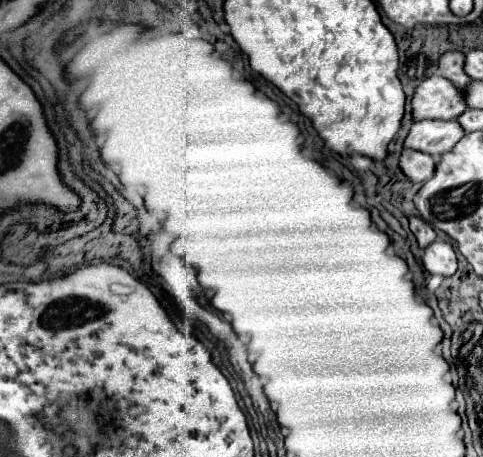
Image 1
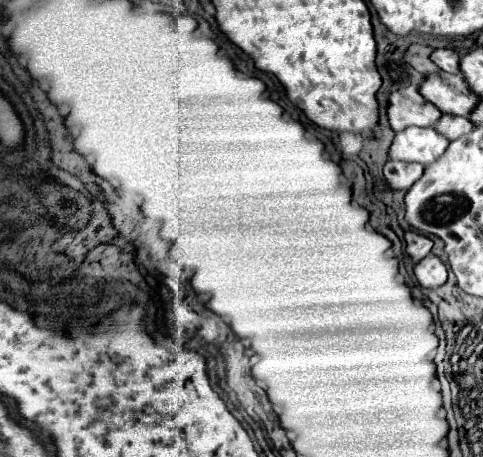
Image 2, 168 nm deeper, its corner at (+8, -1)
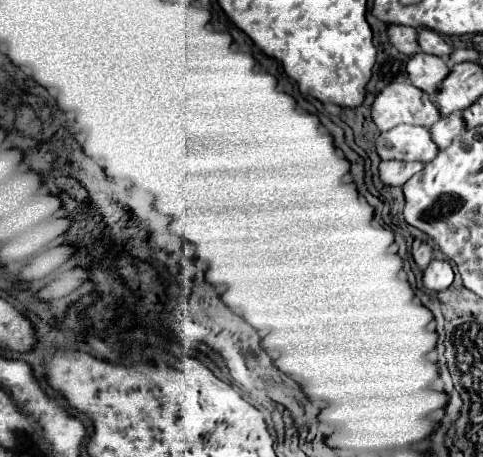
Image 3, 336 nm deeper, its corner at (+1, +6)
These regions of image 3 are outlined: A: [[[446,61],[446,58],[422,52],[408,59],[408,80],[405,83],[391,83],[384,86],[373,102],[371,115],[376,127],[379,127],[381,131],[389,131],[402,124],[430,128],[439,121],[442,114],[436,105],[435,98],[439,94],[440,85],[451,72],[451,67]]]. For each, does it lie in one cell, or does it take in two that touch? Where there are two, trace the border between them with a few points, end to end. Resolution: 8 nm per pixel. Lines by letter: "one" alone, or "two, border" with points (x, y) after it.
A: two, border (408, 80), (421, 88), (434, 99)

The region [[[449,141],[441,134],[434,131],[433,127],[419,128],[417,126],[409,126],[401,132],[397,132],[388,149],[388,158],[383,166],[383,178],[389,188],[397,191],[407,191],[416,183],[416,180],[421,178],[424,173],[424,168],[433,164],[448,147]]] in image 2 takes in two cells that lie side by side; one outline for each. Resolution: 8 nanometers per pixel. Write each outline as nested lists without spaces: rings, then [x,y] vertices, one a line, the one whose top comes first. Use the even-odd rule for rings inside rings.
[[[409,126],[394,135],[387,154],[389,160],[426,167],[444,154],[448,144],[447,138],[435,132],[433,127]]]
[[[387,160],[383,166],[383,178],[389,188],[397,191],[407,191],[421,178],[424,166],[418,163],[404,163],[395,160]]]

